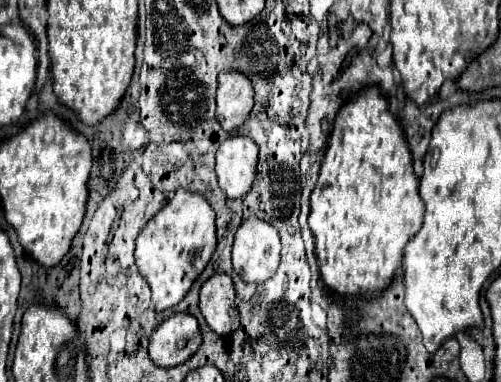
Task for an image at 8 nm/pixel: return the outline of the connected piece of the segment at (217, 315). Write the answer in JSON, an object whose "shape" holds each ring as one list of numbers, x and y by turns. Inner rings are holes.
{"shape":[[215,274,201,286,199,308,215,334,229,336,239,328,235,288,229,276]]}

